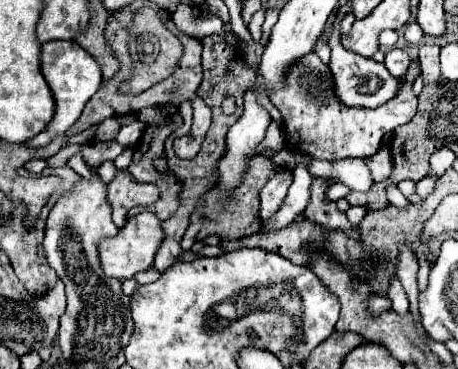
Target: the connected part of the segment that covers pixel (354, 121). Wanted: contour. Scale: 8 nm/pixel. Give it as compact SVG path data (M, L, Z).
M310 52L302 56L288 70L288 84L276 92L272 92L270 102L280 110L284 118L286 146L288 150L296 150L300 154L308 154L318 160L342 160L342 158L368 158L380 150L382 138L392 132L396 126L406 124L416 114L416 96L412 94L414 78L418 76L418 58L412 60L410 70L405 74L405 85L394 97L394 100L377 108L348 108L341 104L330 88L324 90L324 99L320 102L320 82L331 82L328 66L318 55Z

